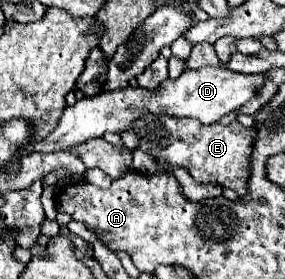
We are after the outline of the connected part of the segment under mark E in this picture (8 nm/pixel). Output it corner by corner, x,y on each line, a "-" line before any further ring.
144,116
136,122
134,130
140,136
140,150
150,158
162,158
174,166
184,166
194,180
202,184
218,184
232,188
238,196
246,196
246,184
250,176
250,152
256,138
254,128
244,128
240,122
228,126
202,124
194,118
170,118
170,116

